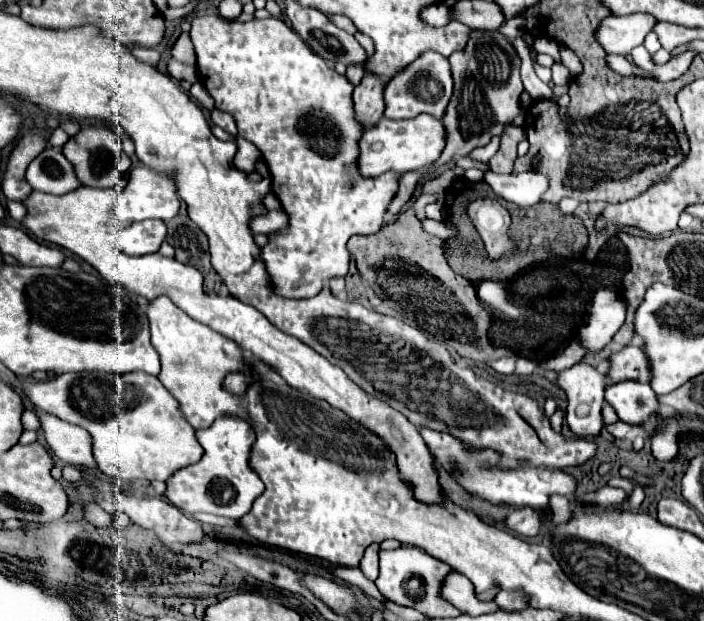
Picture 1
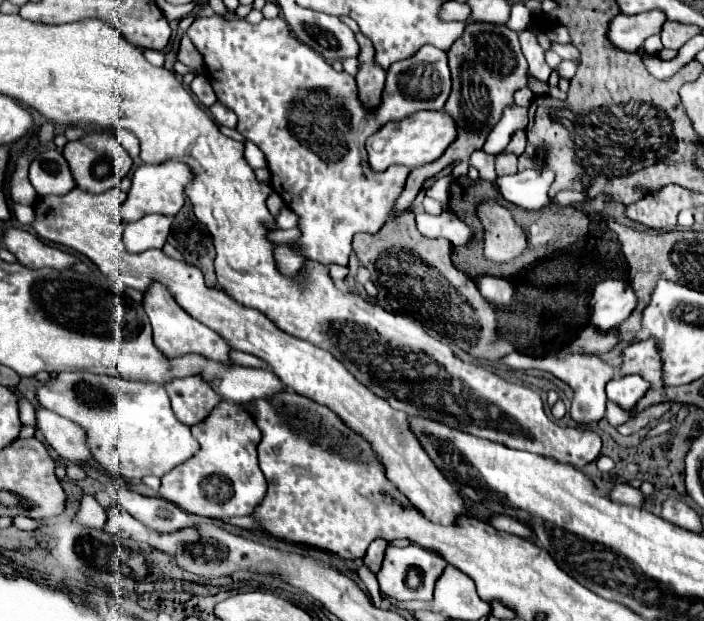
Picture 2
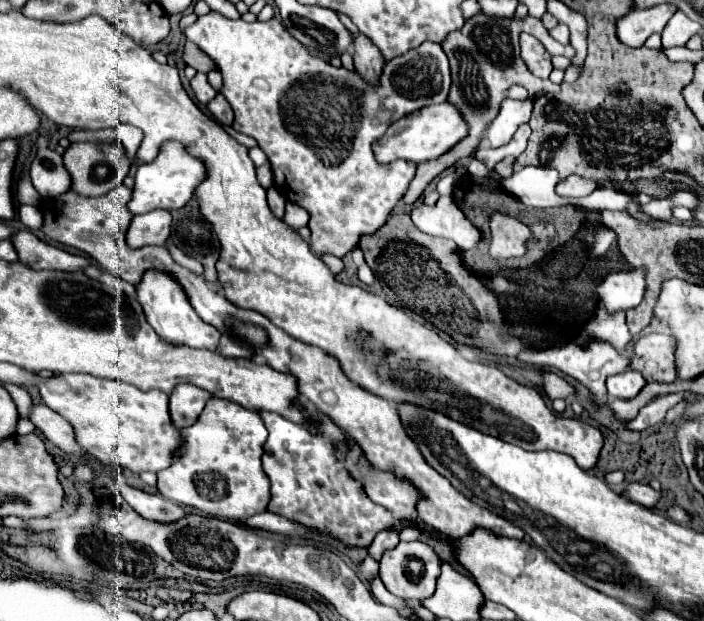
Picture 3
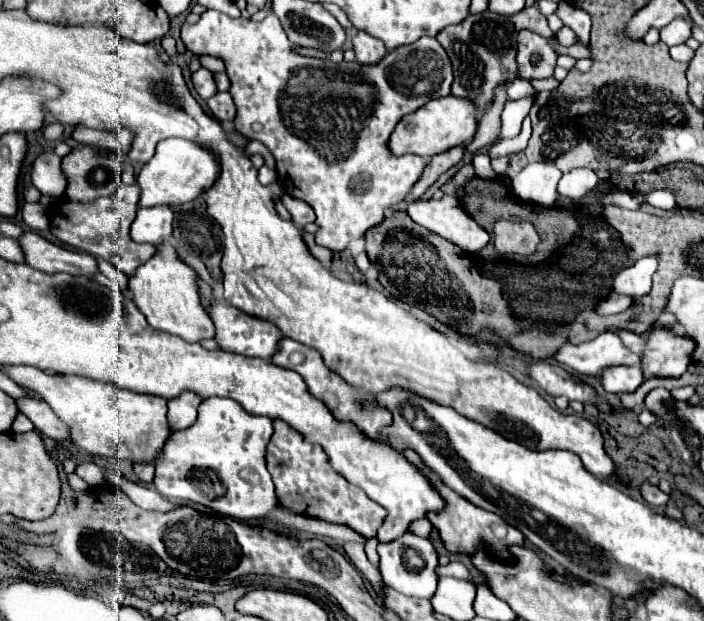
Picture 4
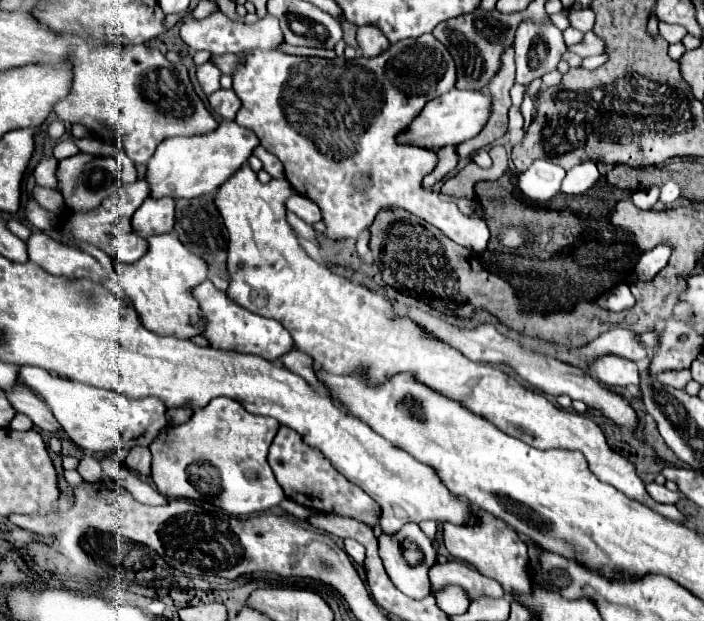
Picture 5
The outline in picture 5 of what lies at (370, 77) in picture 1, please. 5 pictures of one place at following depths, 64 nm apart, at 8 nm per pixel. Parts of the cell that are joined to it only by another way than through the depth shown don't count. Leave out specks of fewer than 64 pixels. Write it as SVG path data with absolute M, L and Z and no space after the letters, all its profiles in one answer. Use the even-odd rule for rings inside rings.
M358 28L358 46L362 50L364 56L378 56L380 52L384 52L390 44L388 38L384 36L384 32L380 32L378 28Z

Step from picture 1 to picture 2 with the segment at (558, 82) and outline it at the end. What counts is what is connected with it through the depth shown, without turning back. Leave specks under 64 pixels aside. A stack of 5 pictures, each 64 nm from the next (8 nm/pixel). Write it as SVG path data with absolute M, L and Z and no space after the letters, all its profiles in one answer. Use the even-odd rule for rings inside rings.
M580 58L577 62L563 61L554 70L559 74L560 78L571 79L575 75L580 63Z

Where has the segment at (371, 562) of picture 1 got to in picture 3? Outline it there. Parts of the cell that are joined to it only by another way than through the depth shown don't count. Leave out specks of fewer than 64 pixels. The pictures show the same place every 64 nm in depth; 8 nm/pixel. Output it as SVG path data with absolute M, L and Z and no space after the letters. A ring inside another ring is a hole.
M394 526L394 528L386 528L384 532L378 532L376 534L376 538L374 538L374 542L370 544L370 554L376 558L376 560L380 560L380 556L382 556L382 552L384 550L388 550L388 548L394 548L398 542L400 542L400 530L398 530L398 526Z

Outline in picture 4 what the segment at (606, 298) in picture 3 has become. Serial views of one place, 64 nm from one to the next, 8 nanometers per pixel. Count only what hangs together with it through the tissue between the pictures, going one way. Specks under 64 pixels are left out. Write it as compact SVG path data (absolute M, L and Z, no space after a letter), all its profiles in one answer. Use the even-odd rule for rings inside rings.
M658 256L640 258L630 268L624 268L614 276L612 290L618 294L628 294L632 298L648 294L652 286L652 274L656 272L656 268L658 268Z

